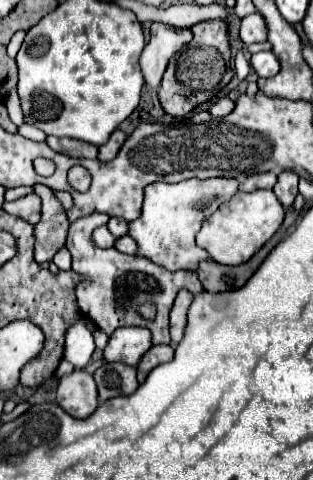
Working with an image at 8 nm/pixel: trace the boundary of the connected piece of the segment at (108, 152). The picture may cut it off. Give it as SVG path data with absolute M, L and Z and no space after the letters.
M115 130L111 136L109 136L109 140L103 144L103 146L99 146L99 160L101 162L109 162L109 160L113 160L115 156L117 156L117 152L119 152L119 148L121 148L121 144L125 142L125 134L121 132L121 130Z

